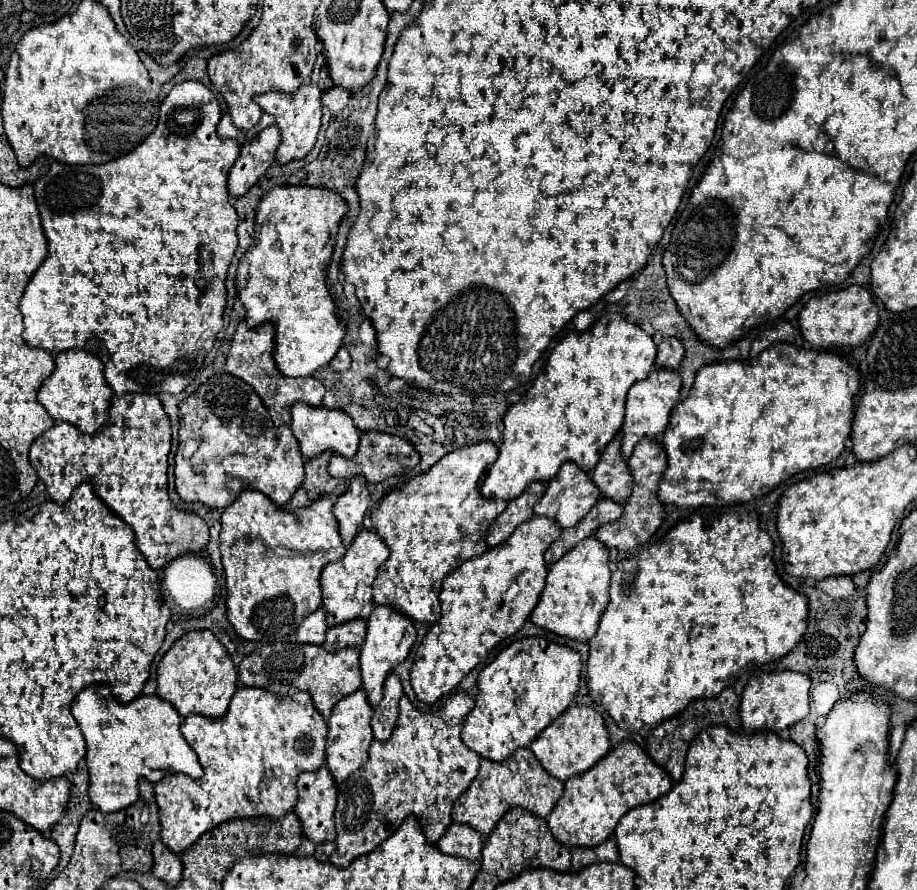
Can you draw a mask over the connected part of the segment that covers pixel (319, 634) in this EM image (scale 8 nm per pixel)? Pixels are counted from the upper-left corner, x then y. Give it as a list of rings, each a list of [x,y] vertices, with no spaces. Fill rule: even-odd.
[[[317,608],[313,614],[309,614],[303,624],[297,628],[297,640],[305,644],[323,644],[327,632],[327,618],[325,608]]]

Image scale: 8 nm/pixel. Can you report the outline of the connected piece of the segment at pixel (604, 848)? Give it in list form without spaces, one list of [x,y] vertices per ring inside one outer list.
[[[609,836],[609,840],[601,842],[599,846],[595,846],[595,854],[599,862],[611,862],[611,860],[619,860],[619,850],[617,850],[617,842],[615,836]]]

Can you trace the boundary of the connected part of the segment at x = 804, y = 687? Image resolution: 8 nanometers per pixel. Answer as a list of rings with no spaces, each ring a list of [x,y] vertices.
[[[793,670],[763,672],[759,676],[749,678],[739,706],[743,728],[747,732],[767,730],[767,728],[773,732],[781,732],[783,728],[793,726],[795,722],[799,722],[809,714],[809,688],[811,688],[811,678],[807,674]]]

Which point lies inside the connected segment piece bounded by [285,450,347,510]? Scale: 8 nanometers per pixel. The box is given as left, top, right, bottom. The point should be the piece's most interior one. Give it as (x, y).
(318, 481)

